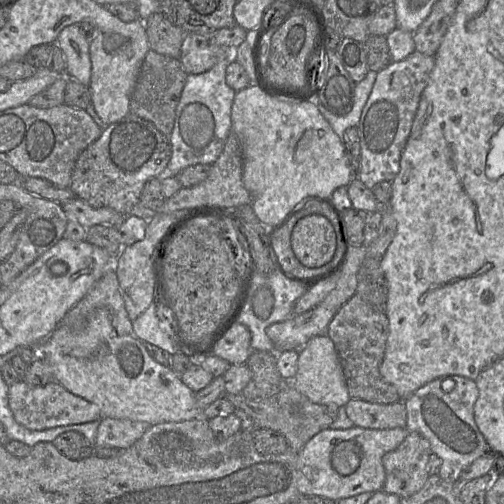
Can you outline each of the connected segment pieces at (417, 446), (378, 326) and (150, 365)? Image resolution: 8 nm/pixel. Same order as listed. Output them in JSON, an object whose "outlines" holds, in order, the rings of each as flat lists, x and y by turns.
{"outlines":[[[408,432,403,442,382,457,385,482,381,491,405,498,417,493,427,481,427,464,432,453,429,441,417,432]],[[354,294,333,316,328,324,326,335,333,341,338,353,351,399,360,399,379,404,391,404,401,401,396,388,386,382,379,372,379,366,384,357,389,335,389,320,383,311,379,311,365,302,360,296]],[[107,308,95,310,83,330,72,330,65,325,57,328,41,343,32,347,39,357,52,368,54,381,72,394,97,405,103,417,128,419,155,425,164,422,181,422,200,418,195,392,188,388,170,367,155,361,144,343,134,335,119,335,112,325,111,313]]]}

